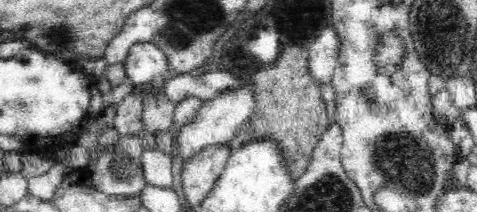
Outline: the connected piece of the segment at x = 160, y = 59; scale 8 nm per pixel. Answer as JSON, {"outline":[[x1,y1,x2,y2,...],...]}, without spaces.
{"outline":[[136,43,123,61,128,82,136,87,156,84,170,72,169,60,160,46]]}

